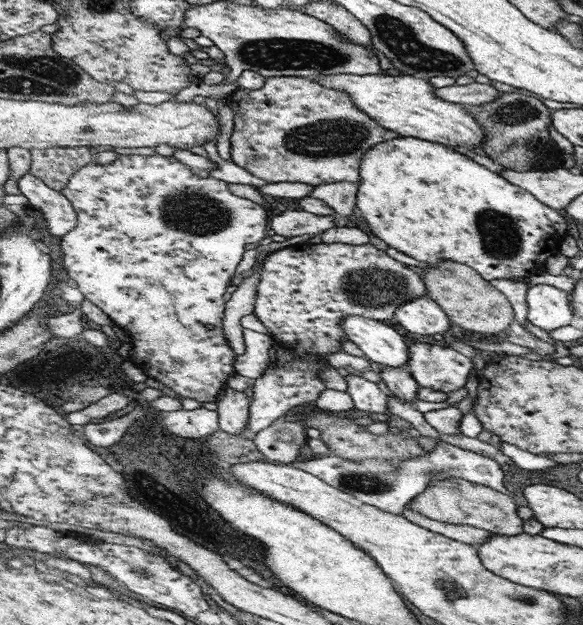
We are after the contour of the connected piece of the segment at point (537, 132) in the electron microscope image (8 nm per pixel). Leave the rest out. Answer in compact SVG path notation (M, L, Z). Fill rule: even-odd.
M501 92L497 100L478 106L467 106L472 115L480 121L485 129L483 151L489 159L513 171L549 171L561 168L564 156L559 148L553 149L549 135L549 113L545 105L535 96L527 96L521 92Z

